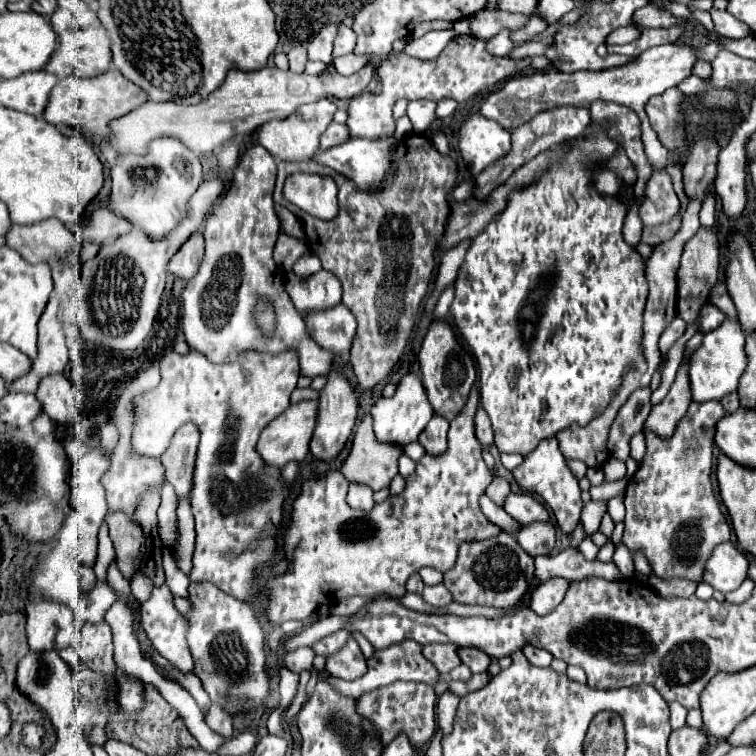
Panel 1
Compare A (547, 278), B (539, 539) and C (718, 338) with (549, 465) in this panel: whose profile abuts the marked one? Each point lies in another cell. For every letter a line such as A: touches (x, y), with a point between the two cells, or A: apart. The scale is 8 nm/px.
A: touches (538, 444)
B: touches (555, 525)
C: apart

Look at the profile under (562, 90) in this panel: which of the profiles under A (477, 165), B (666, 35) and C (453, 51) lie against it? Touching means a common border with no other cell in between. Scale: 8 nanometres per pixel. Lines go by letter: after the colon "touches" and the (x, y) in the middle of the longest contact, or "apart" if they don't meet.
A: touches (495, 122)
B: touches (653, 46)
C: touches (507, 79)

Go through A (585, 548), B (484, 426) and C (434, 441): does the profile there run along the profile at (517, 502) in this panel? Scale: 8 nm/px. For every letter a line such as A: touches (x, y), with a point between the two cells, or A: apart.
A: apart
B: apart
C: apart

